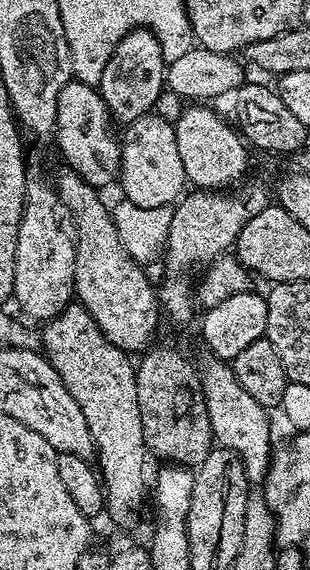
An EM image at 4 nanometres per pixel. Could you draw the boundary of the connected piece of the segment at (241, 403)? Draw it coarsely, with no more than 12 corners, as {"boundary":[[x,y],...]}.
{"boundary":[[225,360],[199,368],[212,438],[252,485],[272,464],[269,408]]}

